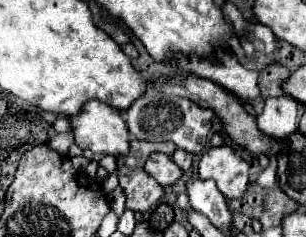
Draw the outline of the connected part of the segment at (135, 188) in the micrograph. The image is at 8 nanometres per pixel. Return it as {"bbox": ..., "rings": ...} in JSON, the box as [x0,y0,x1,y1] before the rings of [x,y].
{"bbox":[119,141,175,211],"rings":[[[131,141],[131,151],[127,157],[119,159],[119,185],[125,189],[125,207],[131,211],[149,211],[163,195],[163,187],[145,171],[145,161],[153,153],[171,155],[175,143],[151,143],[151,141]]]}

